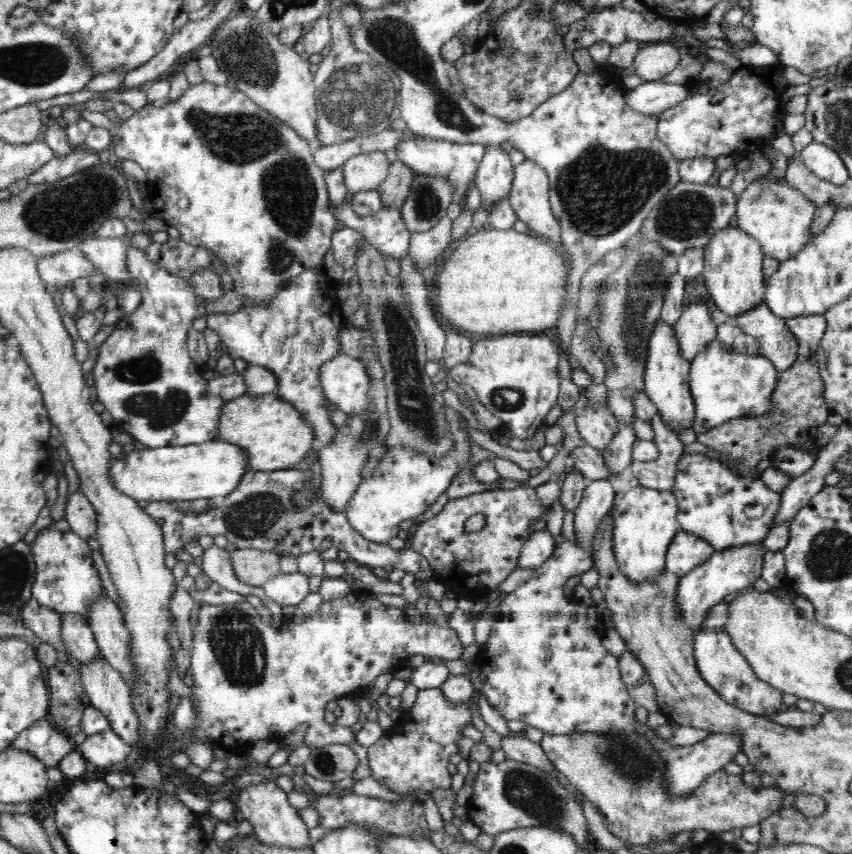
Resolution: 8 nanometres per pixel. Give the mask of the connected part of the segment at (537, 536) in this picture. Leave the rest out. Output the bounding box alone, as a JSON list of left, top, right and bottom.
[516,529,555,569]

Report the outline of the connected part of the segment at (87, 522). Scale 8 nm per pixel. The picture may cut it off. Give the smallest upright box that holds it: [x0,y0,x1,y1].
[65,489,97,541]

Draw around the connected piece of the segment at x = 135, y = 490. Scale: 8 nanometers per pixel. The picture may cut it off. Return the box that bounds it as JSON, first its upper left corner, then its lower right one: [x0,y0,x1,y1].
[110,440,248,501]

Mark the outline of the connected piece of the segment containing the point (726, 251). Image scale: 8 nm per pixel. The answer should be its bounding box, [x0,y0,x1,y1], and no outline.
[704,226,766,318]

